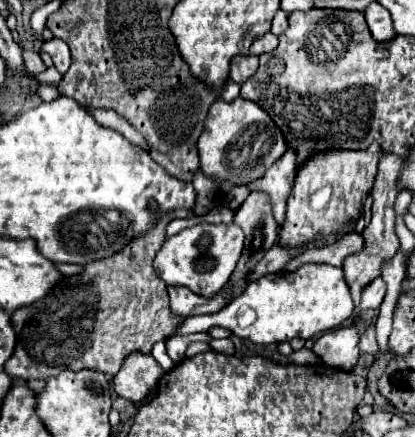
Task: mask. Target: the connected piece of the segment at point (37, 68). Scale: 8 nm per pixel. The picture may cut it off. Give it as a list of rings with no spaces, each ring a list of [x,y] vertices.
[[[18,42],[18,46],[22,48],[22,56],[24,56],[24,66],[26,66],[26,70],[30,70],[30,72],[44,72],[44,70],[46,70],[46,66],[44,66],[44,62],[40,60],[40,54],[38,54],[38,52],[26,50],[20,42]]]

